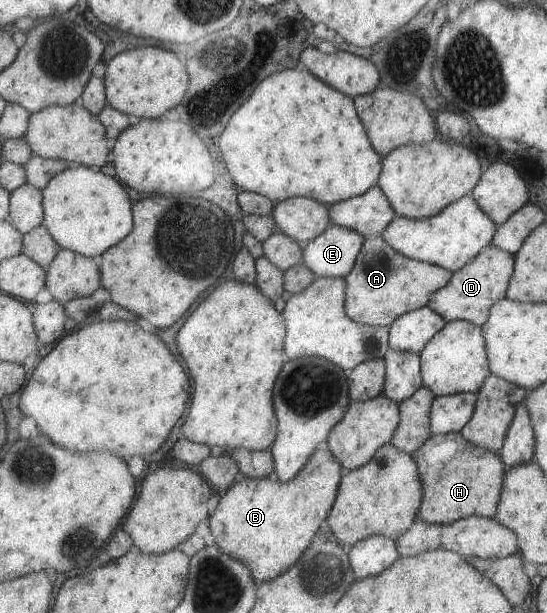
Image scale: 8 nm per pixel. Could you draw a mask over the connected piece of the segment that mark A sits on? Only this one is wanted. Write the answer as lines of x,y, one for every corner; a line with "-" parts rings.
382,234
370,236
364,242
363,250
360,252
356,265
350,275
347,275
347,312
354,321
358,323
384,327
391,325
399,315
406,314
410,310
426,306
430,297
441,287
451,281
453,272
443,267
404,257
395,248
390,247

